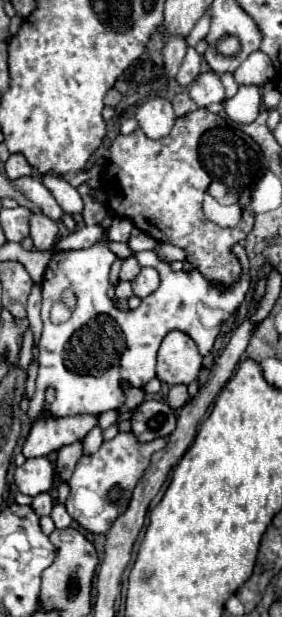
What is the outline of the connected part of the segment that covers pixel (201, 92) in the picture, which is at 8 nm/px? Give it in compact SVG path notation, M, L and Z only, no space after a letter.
M207 71L191 83L189 97L195 101L197 107L209 107L215 101L225 101L225 87L213 71Z

